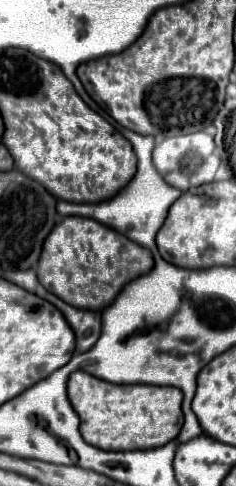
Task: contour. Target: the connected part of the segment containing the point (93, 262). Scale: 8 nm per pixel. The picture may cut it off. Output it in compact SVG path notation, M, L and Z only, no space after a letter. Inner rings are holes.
M65 216L43 242L37 262L37 278L47 286L47 290L63 298L63 302L85 310L101 310L113 302L127 282L151 268L153 256L147 248L131 242L127 236L93 218Z

